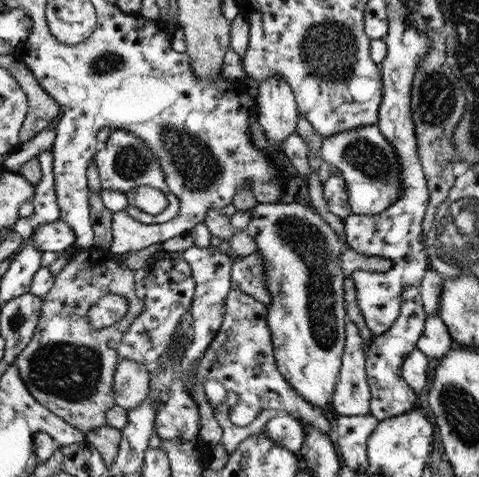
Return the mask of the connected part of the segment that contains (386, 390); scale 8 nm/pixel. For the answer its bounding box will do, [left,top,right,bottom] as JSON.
[365,286,427,421]

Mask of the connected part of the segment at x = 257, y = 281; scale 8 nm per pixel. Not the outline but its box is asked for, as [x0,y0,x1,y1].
[231,252,271,304]

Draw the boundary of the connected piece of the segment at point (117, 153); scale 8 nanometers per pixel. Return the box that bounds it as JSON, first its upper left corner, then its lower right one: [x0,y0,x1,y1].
[93,129,180,225]

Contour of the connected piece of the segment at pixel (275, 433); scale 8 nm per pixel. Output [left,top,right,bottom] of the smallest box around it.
[263,413,306,453]

